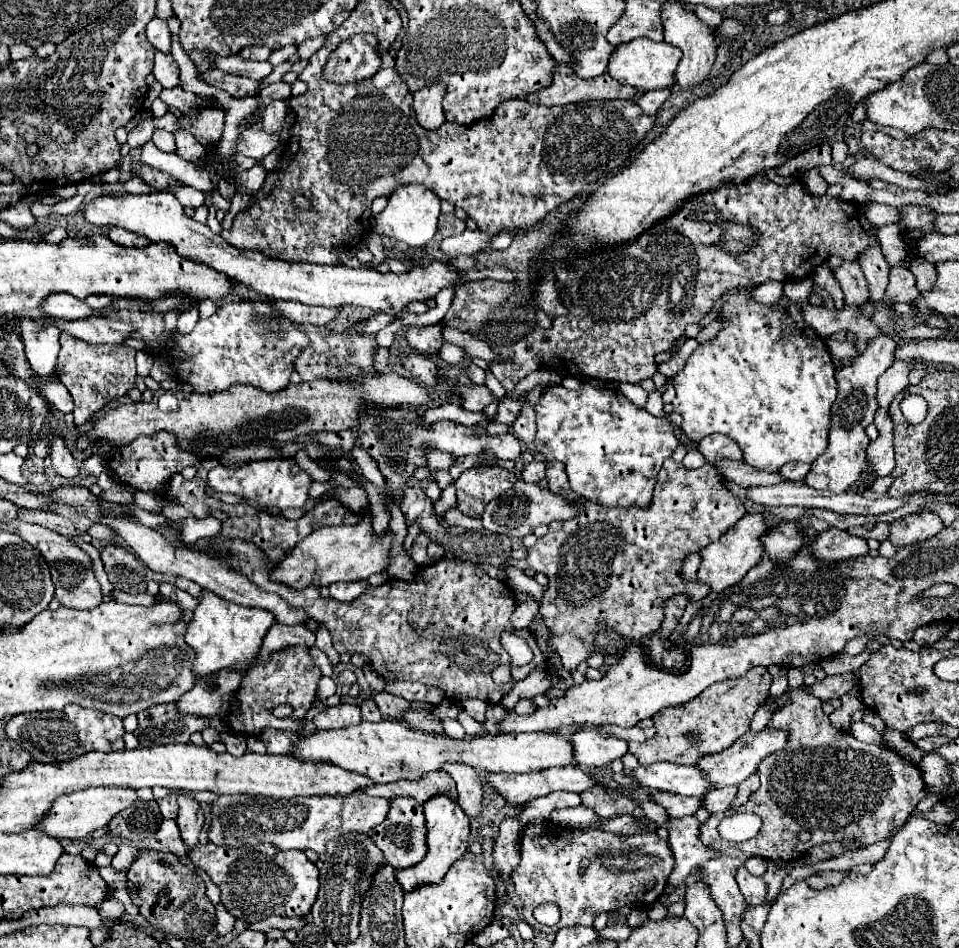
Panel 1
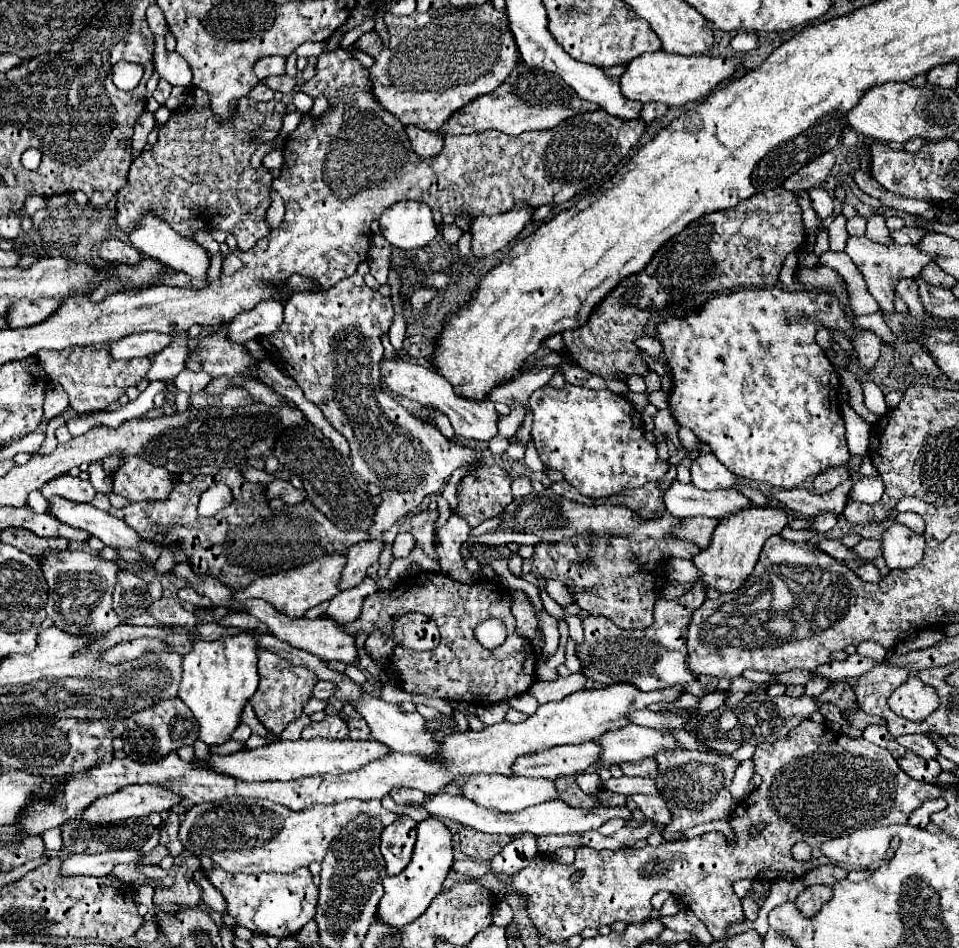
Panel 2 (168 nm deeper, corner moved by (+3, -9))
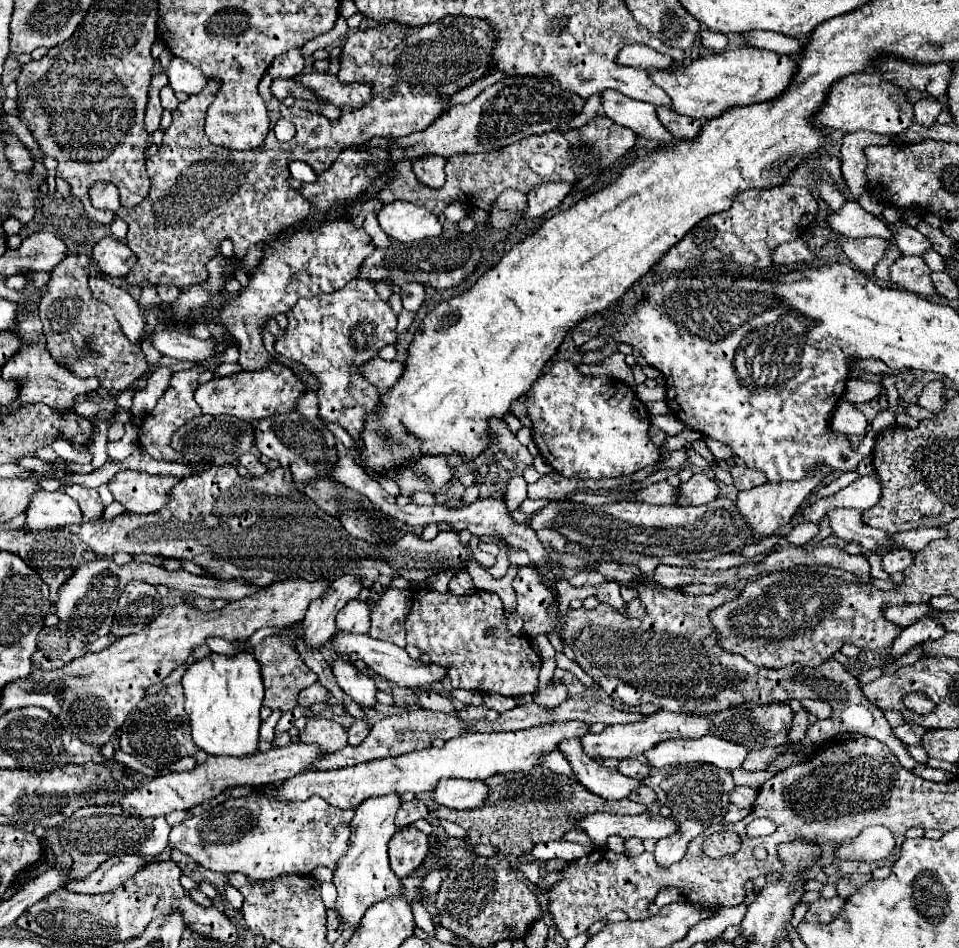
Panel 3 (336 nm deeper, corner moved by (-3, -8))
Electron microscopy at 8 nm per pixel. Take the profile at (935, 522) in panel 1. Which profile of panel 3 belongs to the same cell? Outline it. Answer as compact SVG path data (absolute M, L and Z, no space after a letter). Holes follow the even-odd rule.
M893 550L893 552L887 552L883 554L883 568L887 574L893 574L893 572L903 572L907 566L913 564L913 558L915 558L915 552L911 550Z

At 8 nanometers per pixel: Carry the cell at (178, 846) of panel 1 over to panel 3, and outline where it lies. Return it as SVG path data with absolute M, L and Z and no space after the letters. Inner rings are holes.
M135 854L111 858L105 864L101 864L95 872L91 872L85 880L79 880L79 882L67 886L67 888L73 890L73 892L81 892L81 894L107 892L107 890L117 888L123 880L137 874L145 866L147 866L147 862L139 856L135 856Z

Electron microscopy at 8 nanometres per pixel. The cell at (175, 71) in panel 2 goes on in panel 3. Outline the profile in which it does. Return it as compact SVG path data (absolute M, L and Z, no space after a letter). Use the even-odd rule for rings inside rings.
M173 56L169 66L167 66L167 76L169 76L169 86L175 92L185 92L185 94L197 94L207 78L199 68L195 68L191 62L185 62L179 56Z

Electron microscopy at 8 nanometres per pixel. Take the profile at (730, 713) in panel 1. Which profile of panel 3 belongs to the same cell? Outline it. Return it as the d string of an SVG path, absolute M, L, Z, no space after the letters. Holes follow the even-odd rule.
M625 758L619 762L619 772L625 774L625 776L631 776L631 778L637 778L637 780L643 780L649 776L651 768L641 762L641 760L635 760L635 758Z

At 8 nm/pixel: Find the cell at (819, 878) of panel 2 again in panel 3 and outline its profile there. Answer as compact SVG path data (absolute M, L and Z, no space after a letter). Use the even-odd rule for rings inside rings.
M847 874L847 876L843 876L843 878L837 880L837 884L835 884L837 894L839 894L841 898L849 898L849 896L851 896L861 884L865 884L867 880L871 880L869 874Z

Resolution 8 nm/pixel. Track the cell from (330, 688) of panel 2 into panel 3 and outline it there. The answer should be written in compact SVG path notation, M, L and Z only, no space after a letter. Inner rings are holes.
M315 682L307 690L299 692L299 706L309 706L309 704L315 704L315 702L325 702L327 694L329 694L329 690L323 684Z

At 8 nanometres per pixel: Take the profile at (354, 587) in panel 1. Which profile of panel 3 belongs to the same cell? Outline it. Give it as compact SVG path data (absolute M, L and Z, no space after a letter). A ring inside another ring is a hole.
M353 598L343 606L343 610L339 610L337 630L365 634L365 632L369 632L369 614L371 614L371 610L369 610L367 602Z

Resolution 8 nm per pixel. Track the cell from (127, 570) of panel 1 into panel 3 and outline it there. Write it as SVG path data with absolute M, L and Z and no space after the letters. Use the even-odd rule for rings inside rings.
M131 580L119 598L111 634L129 636L143 630L161 612L161 596L155 586Z

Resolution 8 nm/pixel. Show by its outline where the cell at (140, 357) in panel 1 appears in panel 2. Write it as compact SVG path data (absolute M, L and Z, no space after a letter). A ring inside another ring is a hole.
M175 333L173 337L173 343L161 351L159 355L153 357L153 363L151 363L151 369L147 373L147 379L149 381L163 381L167 383L167 387L173 387L173 379L185 369L185 359L187 359L187 333Z

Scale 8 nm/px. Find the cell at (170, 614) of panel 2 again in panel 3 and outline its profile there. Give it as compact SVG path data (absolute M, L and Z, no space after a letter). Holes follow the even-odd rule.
M207 638L207 644L209 644L209 648L211 648L213 652L217 652L217 654L233 656L233 652L237 652L237 648L235 648L231 642L221 640L221 638Z

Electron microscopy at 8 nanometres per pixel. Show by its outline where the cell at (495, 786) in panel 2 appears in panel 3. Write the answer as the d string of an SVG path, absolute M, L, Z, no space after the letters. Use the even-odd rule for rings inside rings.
M443 780L433 790L433 800L455 810L481 808L489 802L489 790L481 780Z

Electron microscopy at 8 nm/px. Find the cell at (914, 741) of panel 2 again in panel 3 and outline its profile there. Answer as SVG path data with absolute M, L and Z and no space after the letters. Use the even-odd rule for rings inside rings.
M903 724L903 726L897 726L893 728L895 736L907 744L907 746L921 746L921 738L925 734L925 728L923 726L911 726L911 724Z

